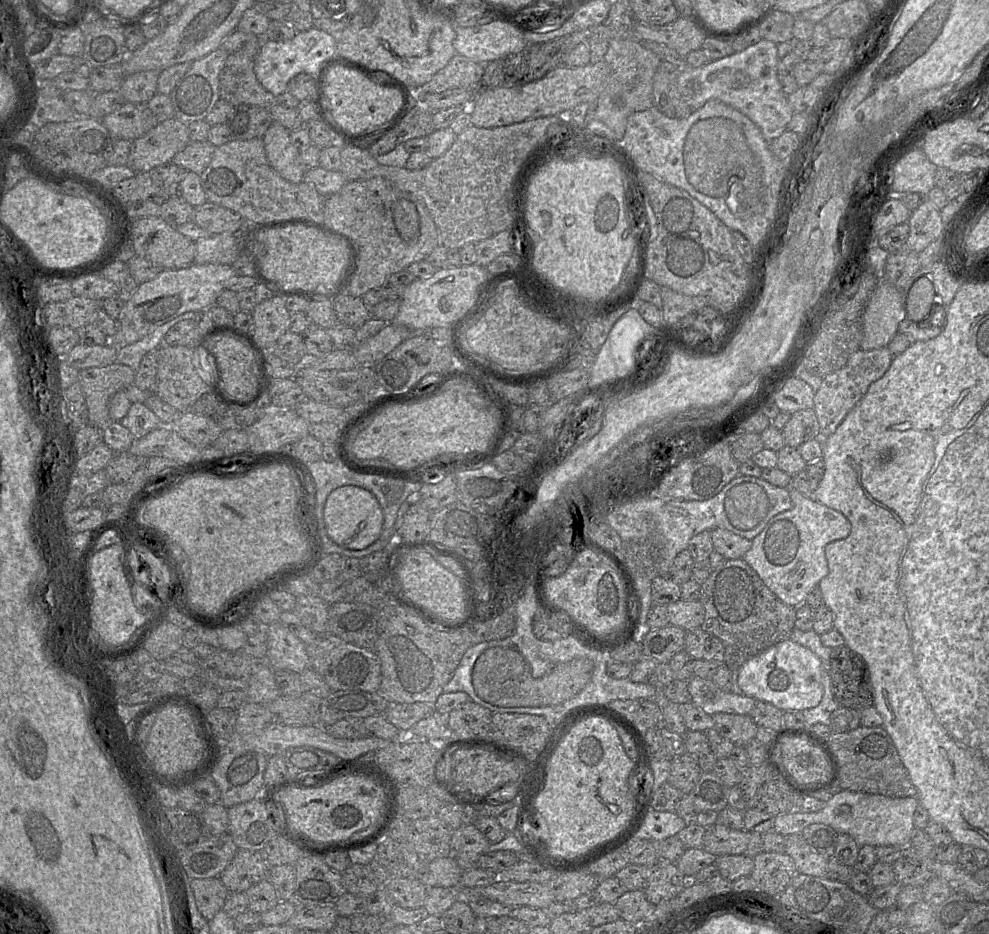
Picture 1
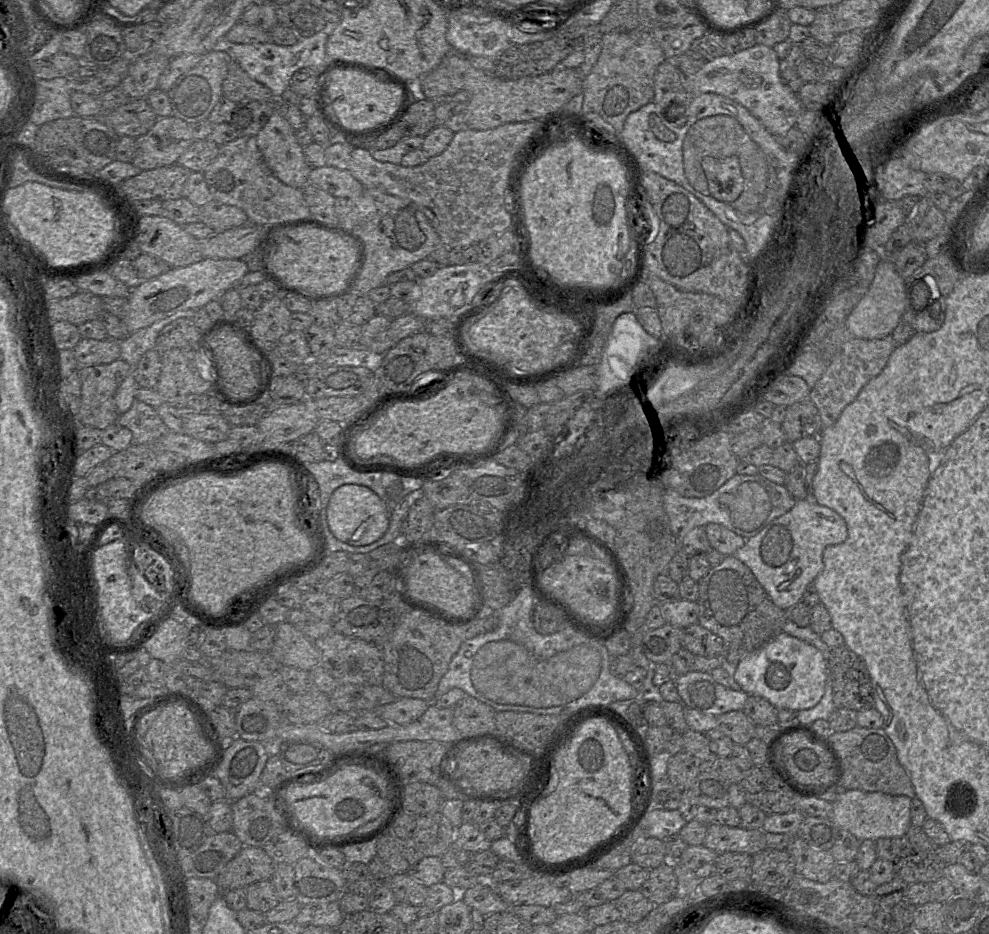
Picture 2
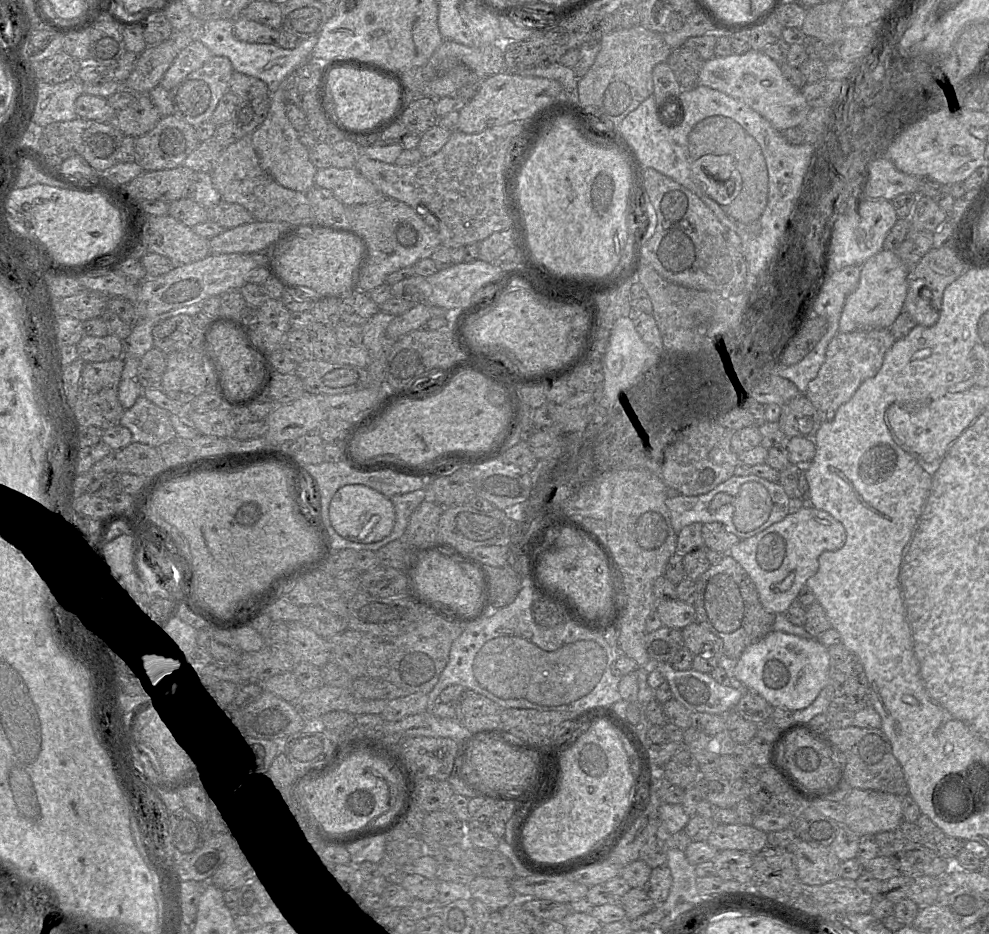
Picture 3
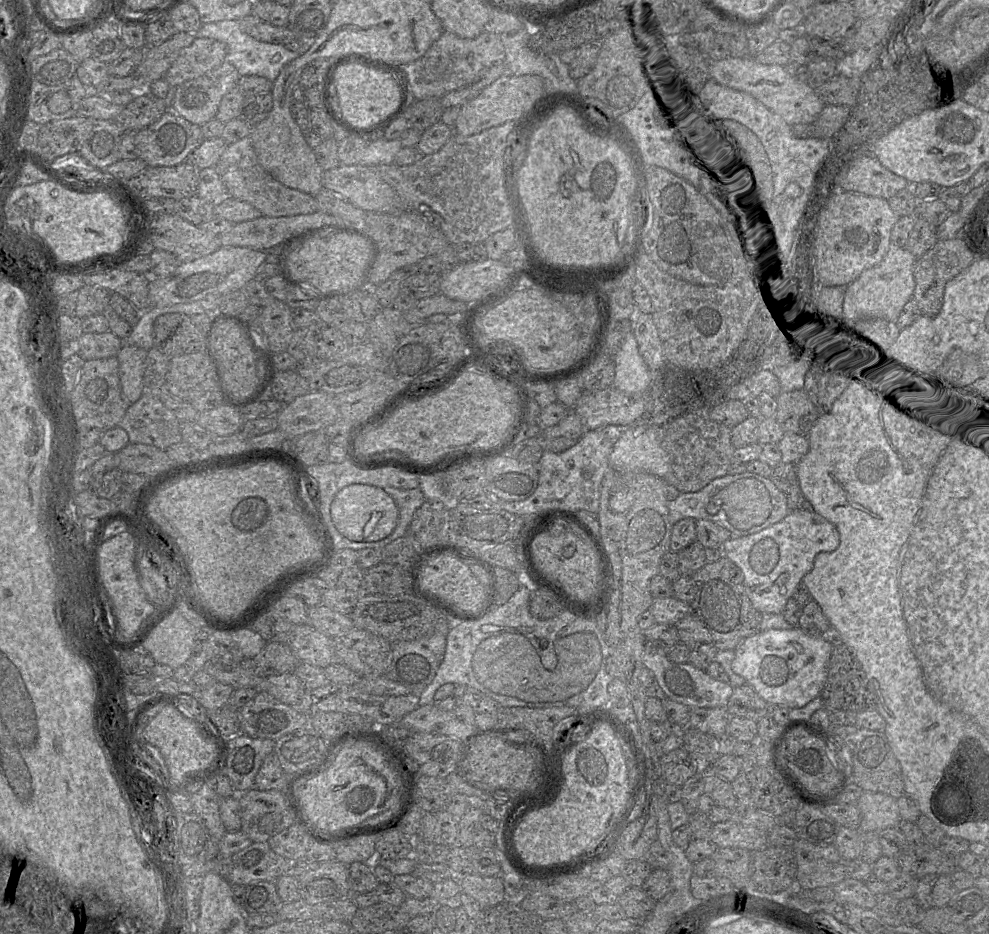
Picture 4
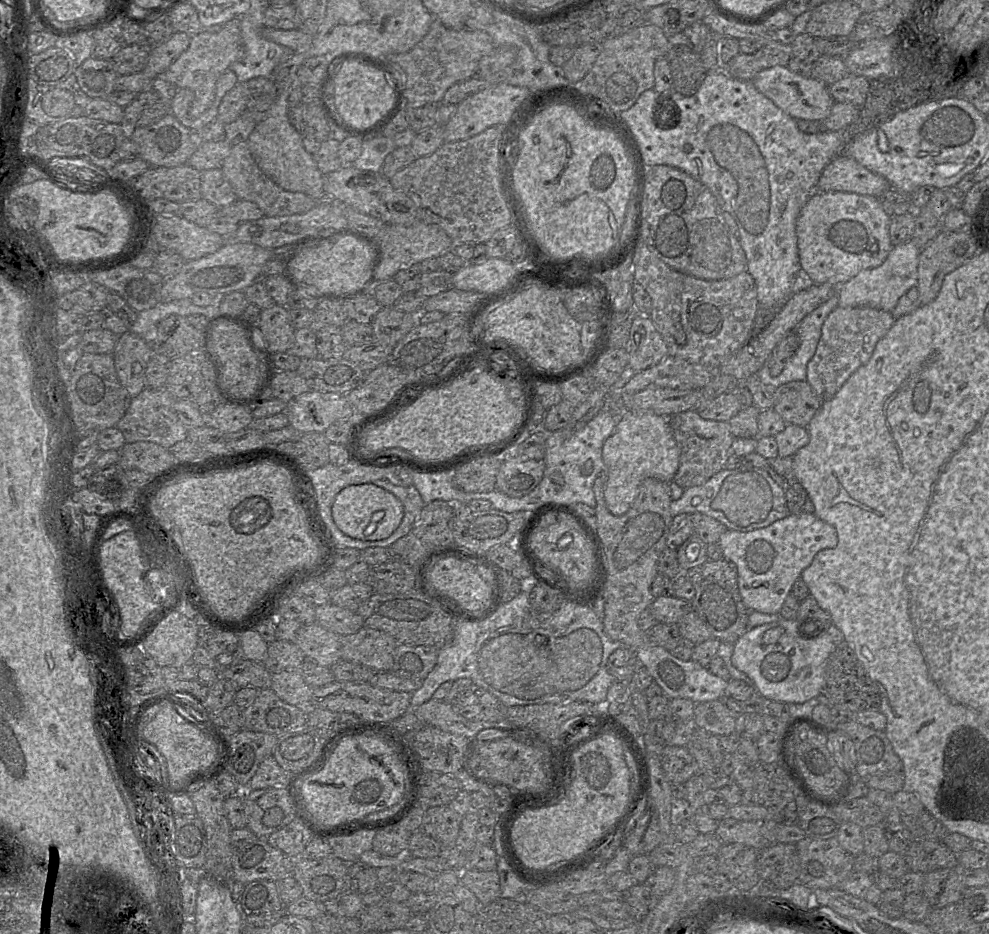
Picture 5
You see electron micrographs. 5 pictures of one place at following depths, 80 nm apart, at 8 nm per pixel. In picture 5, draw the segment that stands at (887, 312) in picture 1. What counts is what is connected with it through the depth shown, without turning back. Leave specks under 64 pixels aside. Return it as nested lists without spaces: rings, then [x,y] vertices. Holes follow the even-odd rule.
[[[911,240],[893,246],[885,261],[878,267],[859,272],[847,282],[835,286],[840,307],[868,306],[892,312],[901,296],[917,286],[918,258],[921,248]]]

